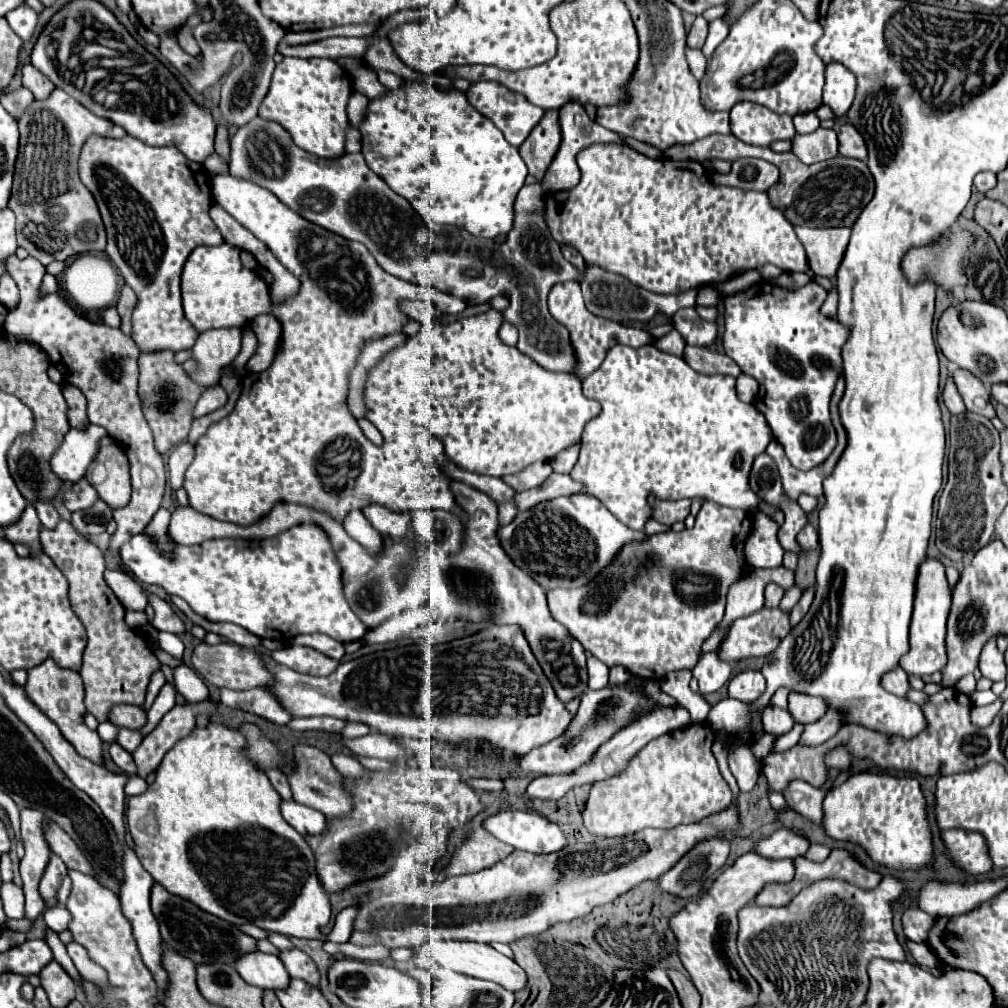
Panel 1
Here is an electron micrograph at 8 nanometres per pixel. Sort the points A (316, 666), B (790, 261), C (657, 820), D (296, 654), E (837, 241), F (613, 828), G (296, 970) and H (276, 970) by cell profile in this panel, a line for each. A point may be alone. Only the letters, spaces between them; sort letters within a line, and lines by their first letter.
A D
B
C F
E
G
H

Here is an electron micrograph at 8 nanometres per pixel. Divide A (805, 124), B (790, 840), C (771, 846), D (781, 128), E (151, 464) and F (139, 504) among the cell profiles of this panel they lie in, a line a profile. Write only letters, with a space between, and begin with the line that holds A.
A
B C
D
E F

